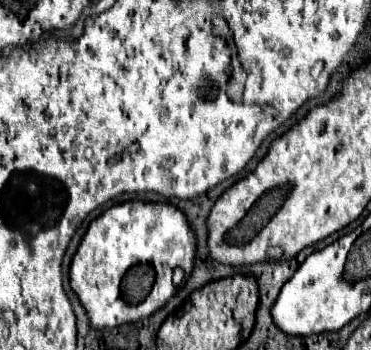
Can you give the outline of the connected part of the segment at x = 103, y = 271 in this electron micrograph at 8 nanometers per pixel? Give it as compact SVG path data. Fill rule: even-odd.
M132 200L132 202L124 202L124 204L118 204L118 206L112 206L112 208L108 208L108 210L106 210L104 214L100 214L100 216L98 216L98 218L96 218L96 220L94 220L94 222L90 224L90 228L86 230L86 234L84 234L84 238L82 238L82 242L80 242L80 246L78 246L78 250L76 250L76 254L74 254L74 258L72 258L72 264L70 264L70 286L72 286L72 290L76 292L76 296L80 298L80 302L82 302L82 306L86 308L86 312L90 314L90 320L92 320L92 324L94 324L94 328L116 328L116 326L122 326L122 324L128 324L128 322L136 322L136 320L142 320L142 318L148 318L150 314L154 314L156 310L160 310L160 308L162 308L162 306L164 306L164 304L166 304L166 302L168 302L168 300L170 300L170 298L172 298L172 296L176 294L176 290L178 290L178 288L174 286L174 282L172 282L172 274L174 274L174 270L182 266L182 270L186 272L186 278L188 278L188 276L192 274L192 268L194 268L194 258L196 258L196 250L198 250L198 240L196 240L196 234L194 234L194 230L192 230L192 226L190 226L190 222L188 222L188 218L186 218L186 216L184 216L184 214L182 214L182 212L180 212L178 208L174 208L174 206L170 206L170 204L158 204L158 202L142 202L142 200ZM142 262L148 262L148 264L152 264L152 268L156 270L156 282L152 282L152 286L150 286L150 288L142 288L142 286L140 286L142 282L140 282L140 280L136 280L136 278L132 278L132 280L130 280L130 278L126 278L126 276L128 276L128 272L132 272L132 268L138 268L138 266L140 266ZM118 292L122 292L122 298L124 298L126 302L124 302L124 300L122 300L122 302L118 302Z

